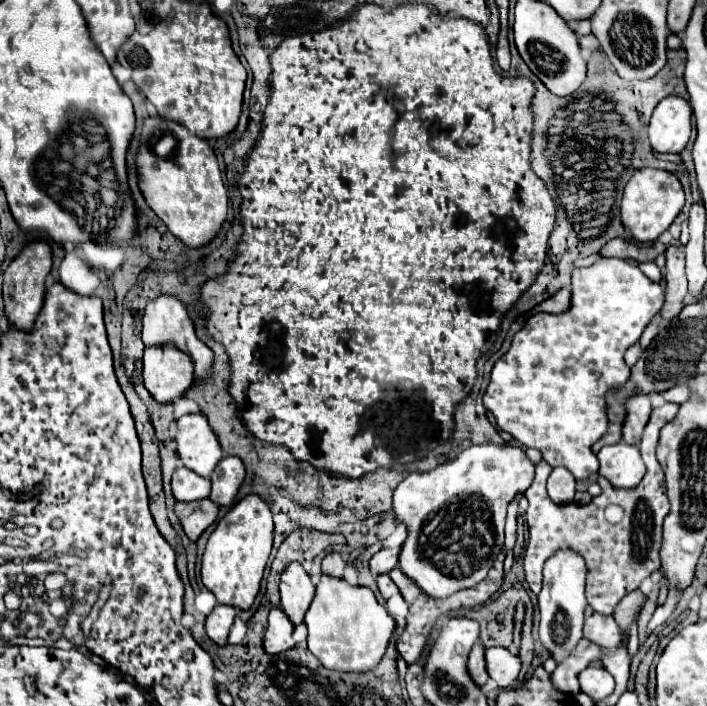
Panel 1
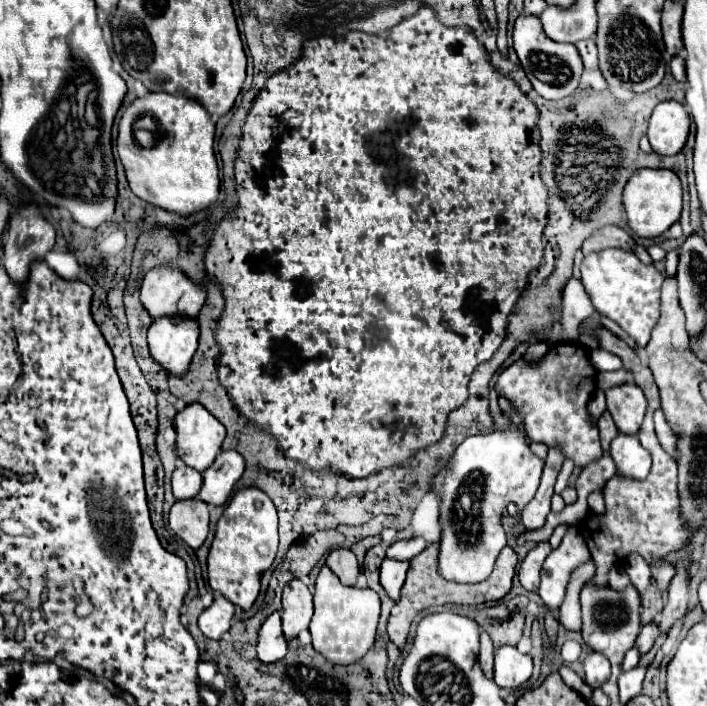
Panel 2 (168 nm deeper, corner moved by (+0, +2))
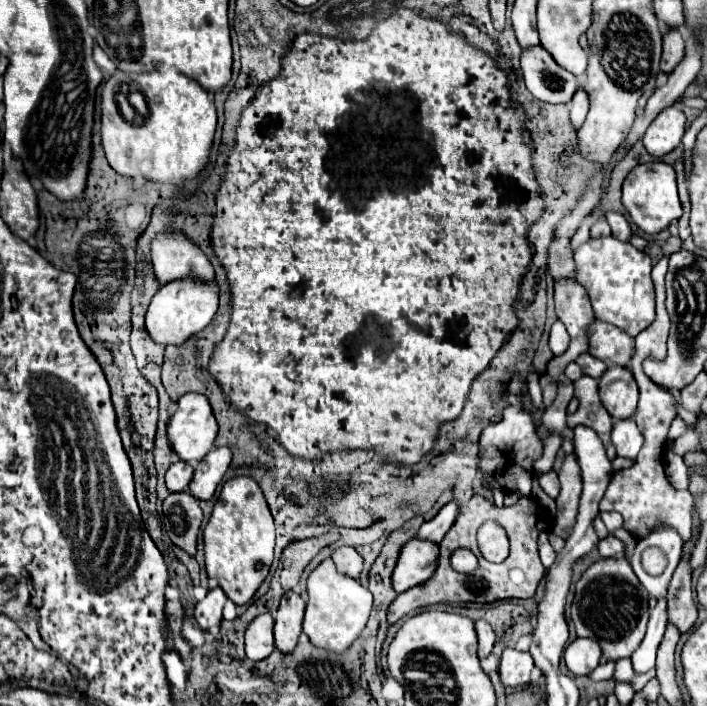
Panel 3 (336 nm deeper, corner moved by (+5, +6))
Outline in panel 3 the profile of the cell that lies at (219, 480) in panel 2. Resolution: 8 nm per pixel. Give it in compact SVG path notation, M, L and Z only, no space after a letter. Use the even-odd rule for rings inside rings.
M212 447L208 455L194 469L194 477L188 485L190 493L196 499L204 499L204 501L212 499L230 461L232 461L232 453L228 447Z

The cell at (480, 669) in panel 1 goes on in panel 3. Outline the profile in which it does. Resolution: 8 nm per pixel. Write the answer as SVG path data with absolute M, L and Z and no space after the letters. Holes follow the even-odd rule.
M484 619L476 621L476 633L478 633L478 641L480 641L478 655L480 655L480 659L484 659L484 657L488 657L492 653L492 647L496 643L496 633L490 627L490 623L486 623Z

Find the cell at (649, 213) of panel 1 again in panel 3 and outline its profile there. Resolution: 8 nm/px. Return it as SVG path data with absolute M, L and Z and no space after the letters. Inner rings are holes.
M654 161L654 163L634 167L624 181L622 203L628 209L632 221L646 233L660 233L672 221L680 219L682 205L680 205L680 199L678 199L676 173L674 173L672 165L662 163L662 161Z

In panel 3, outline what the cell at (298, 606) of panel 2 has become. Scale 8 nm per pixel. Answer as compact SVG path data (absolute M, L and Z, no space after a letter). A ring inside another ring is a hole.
M294 591L284 593L274 619L276 619L276 625L274 625L276 649L282 653L292 653L302 633L302 619L304 619L302 597Z

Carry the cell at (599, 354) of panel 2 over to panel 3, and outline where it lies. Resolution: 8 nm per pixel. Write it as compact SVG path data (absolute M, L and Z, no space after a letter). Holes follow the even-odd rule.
M582 353L582 355L578 357L578 365L580 365L580 369L584 371L584 375L590 375L592 379L600 379L600 375L602 375L602 373L606 371L606 367L608 367L604 361L592 357L590 353Z

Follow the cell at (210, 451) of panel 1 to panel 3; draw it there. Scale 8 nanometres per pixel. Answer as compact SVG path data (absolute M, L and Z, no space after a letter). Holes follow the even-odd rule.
M186 393L178 399L178 411L168 421L168 441L186 463L198 463L214 447L218 433L208 399L200 393Z

